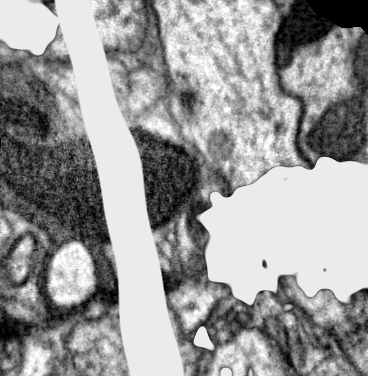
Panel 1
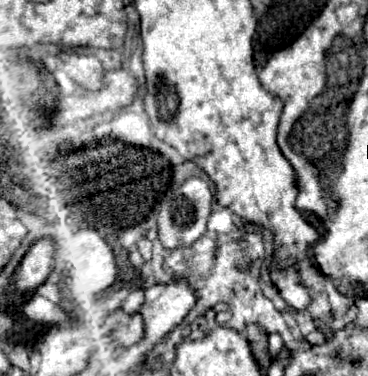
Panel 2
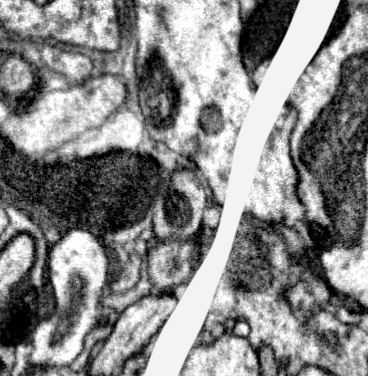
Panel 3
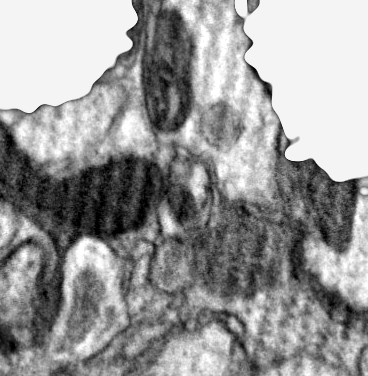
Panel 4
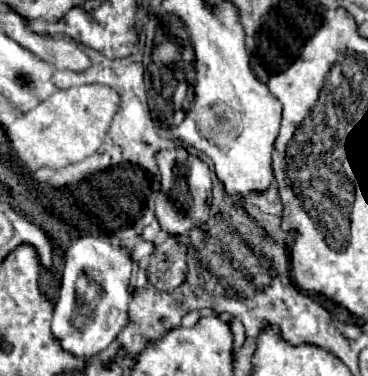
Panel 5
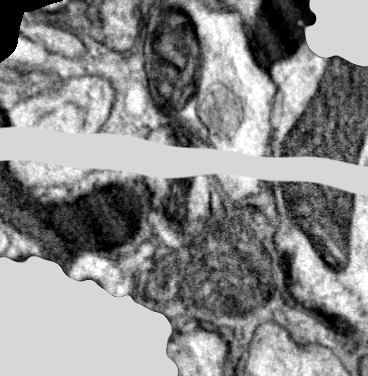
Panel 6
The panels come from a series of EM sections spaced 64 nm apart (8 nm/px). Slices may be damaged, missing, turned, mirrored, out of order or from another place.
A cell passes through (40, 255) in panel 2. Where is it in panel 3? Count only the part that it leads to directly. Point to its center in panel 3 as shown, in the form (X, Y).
(19, 256)

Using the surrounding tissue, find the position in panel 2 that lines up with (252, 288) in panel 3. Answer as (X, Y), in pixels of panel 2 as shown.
(240, 278)

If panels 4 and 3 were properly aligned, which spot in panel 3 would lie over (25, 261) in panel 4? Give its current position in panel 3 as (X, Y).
(14, 256)

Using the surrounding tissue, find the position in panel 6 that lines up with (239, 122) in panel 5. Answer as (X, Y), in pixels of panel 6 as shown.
(240, 110)

